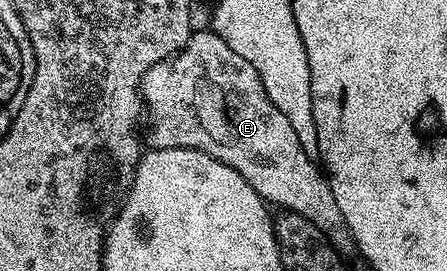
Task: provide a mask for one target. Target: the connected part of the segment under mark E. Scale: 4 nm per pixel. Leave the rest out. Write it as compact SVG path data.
M199 29L192 30L191 39L185 44L183 50L172 55L167 62L153 65L146 71L141 84L141 94L146 122L151 122L151 128L145 131L145 139L152 148L177 149L180 147L181 149L197 149L201 153L205 153L209 157L229 165L233 169L237 169L237 173L241 173L241 177L245 177L245 181L249 181L249 185L253 185L253 189L268 204L274 205L276 203L279 209L295 211L301 217L313 221L313 225L317 225L317 229L321 229L323 234L335 244L336 251L347 253L347 250L349 252L352 250L351 230L345 225L345 217L341 217L341 208L337 205L337 197L333 197L331 183L321 170L320 164L316 162L312 155L305 153L305 149L301 145L293 125L289 125L289 117L285 117L285 113L281 113L281 109L277 109L277 105L273 105L273 101L269 101L269 97L265 93L265 85L261 81L257 69L253 69L253 65L249 65L249 61L245 61L245 57L240 57L238 53L233 53L233 49L229 49L229 45L225 41L221 41L218 33L210 29L204 29L204 31L199 31Z

